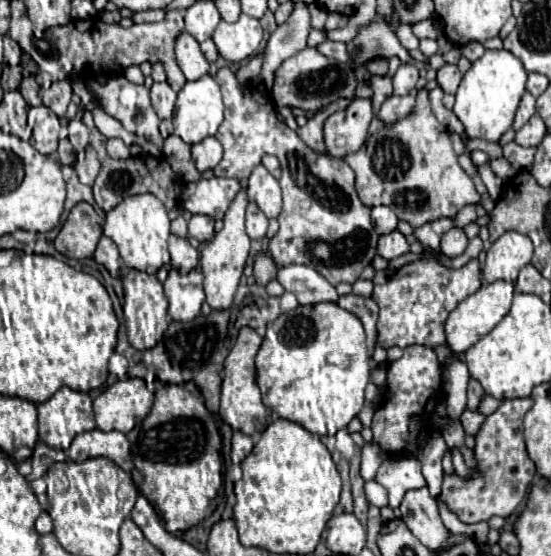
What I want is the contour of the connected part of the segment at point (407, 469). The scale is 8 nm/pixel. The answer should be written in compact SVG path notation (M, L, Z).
M385 459L375 475L375 481L389 491L389 505L393 509L401 503L405 491L425 485L421 463L417 459Z

